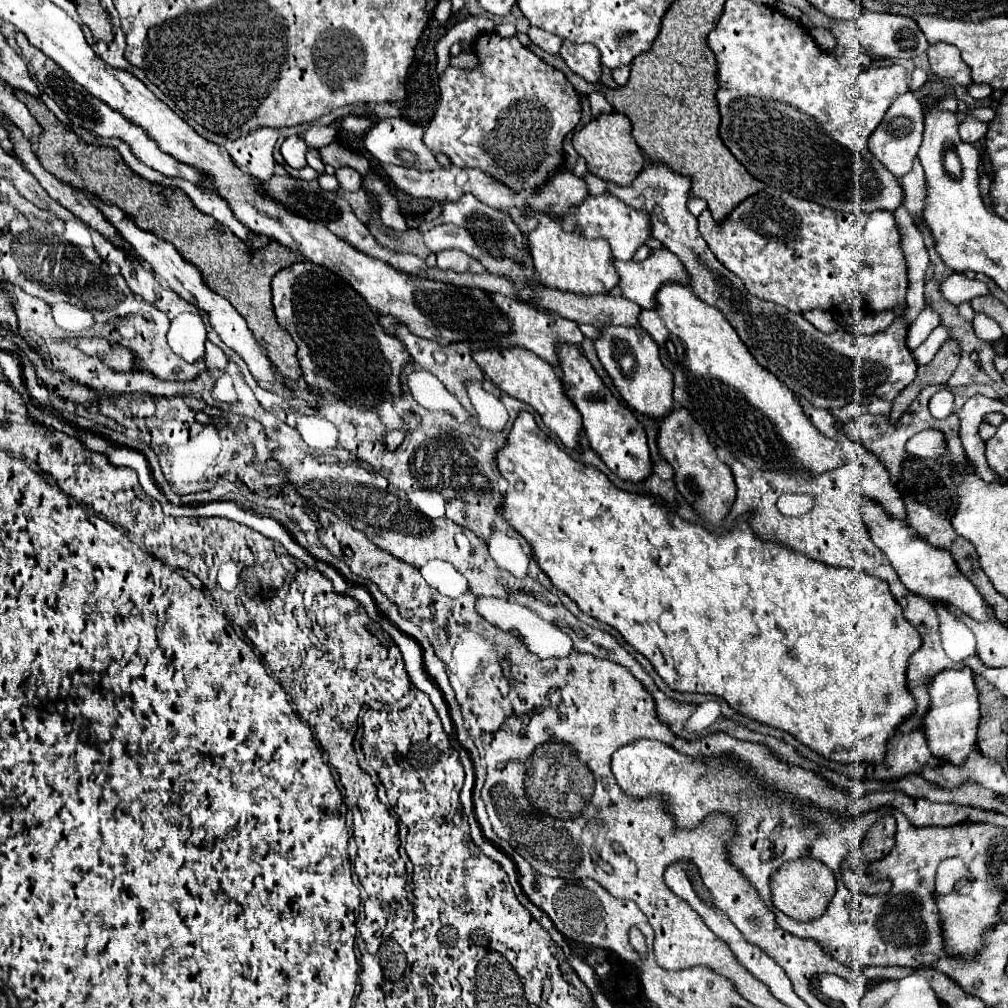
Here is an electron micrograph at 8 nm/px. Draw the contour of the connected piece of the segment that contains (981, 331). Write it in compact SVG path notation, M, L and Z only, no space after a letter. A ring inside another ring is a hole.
M975 314L975 318L973 318L973 328L975 328L977 338L981 338L981 340L985 340L985 342L995 342L995 340L999 340L999 338L1003 336L999 324L997 324L993 318L985 316L985 314Z

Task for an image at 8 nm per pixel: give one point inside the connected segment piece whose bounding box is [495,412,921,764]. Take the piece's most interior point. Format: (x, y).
(819, 651)

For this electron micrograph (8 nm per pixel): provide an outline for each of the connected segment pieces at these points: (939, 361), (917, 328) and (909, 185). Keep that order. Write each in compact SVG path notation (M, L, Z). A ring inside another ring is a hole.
M947 340L929 364L919 366L913 382L905 390L901 390L903 394L893 400L893 410L891 410L889 418L899 418L923 388L927 388L931 384L945 384L947 378L953 374L957 362L959 362L959 346L957 346L957 342Z
M925 308L917 316L917 320L909 326L909 332L907 332L909 350L915 350L917 346L921 346L927 340L927 336L935 330L935 326L939 326L939 314L929 310L929 308Z
M919 158L913 160L913 170L901 178L903 192L905 192L905 206L915 220L921 220L921 198L925 198L925 176L919 164Z

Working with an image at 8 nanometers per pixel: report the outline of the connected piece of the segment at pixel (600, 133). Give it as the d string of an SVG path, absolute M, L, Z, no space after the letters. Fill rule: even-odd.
M609 112L595 116L583 130L573 134L573 146L581 158L585 158L589 172L595 176L615 182L621 186L629 186L637 172L643 168L645 158L641 154L641 148L635 144L631 136L631 120L621 112Z

